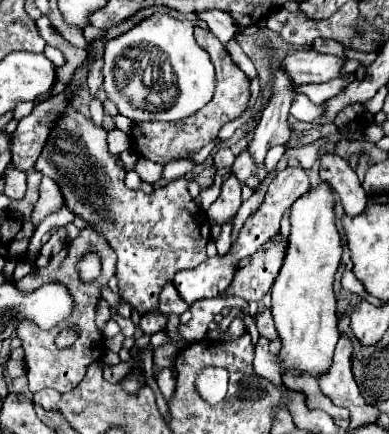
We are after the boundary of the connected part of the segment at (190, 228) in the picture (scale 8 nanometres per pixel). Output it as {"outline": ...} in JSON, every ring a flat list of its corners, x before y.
{"outline":[[71,104,65,106,63,116,51,128,51,134,45,142,41,156,35,162,35,168,57,182,65,208,69,208,77,218,85,220,89,228,99,232,113,252,117,254,115,276,119,282,119,296,137,312,147,314,155,312,155,300,159,300,159,288,173,280,177,270,189,270,207,260,205,246,211,240,211,222,205,218,205,212,195,204,189,194,189,180,177,178,155,190,155,196,147,196,141,190,129,190,125,186,125,170,117,164,117,156,107,150,107,132,93,124,91,118,79,114]]}

